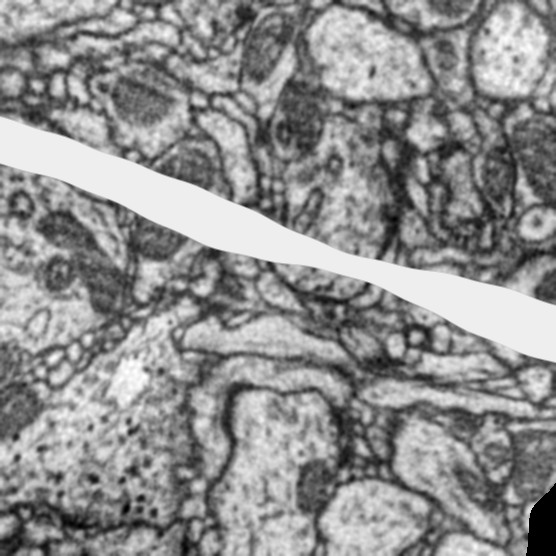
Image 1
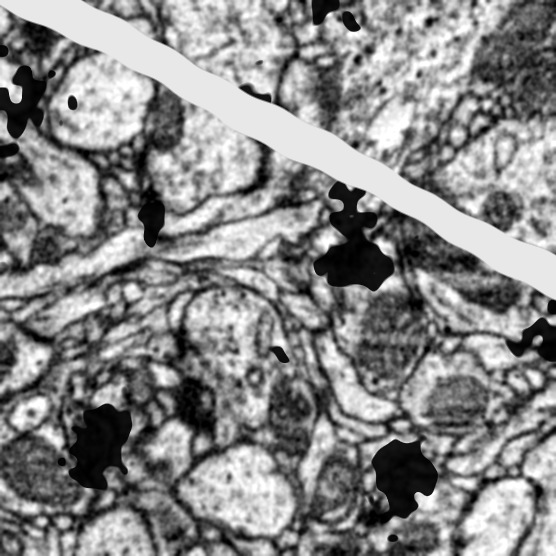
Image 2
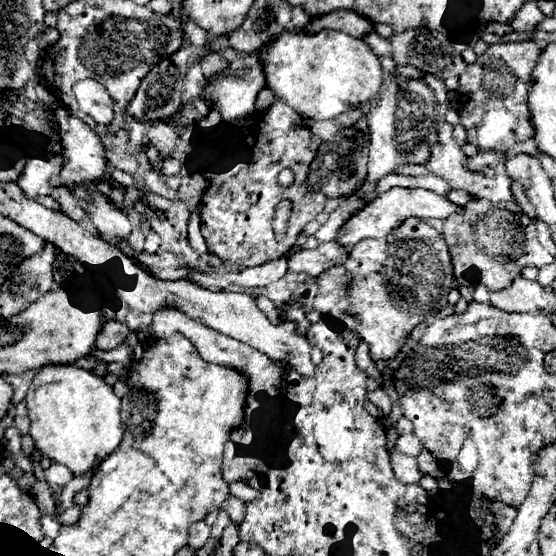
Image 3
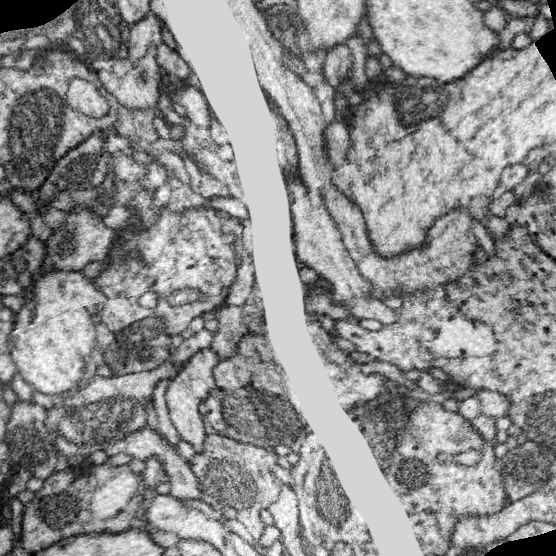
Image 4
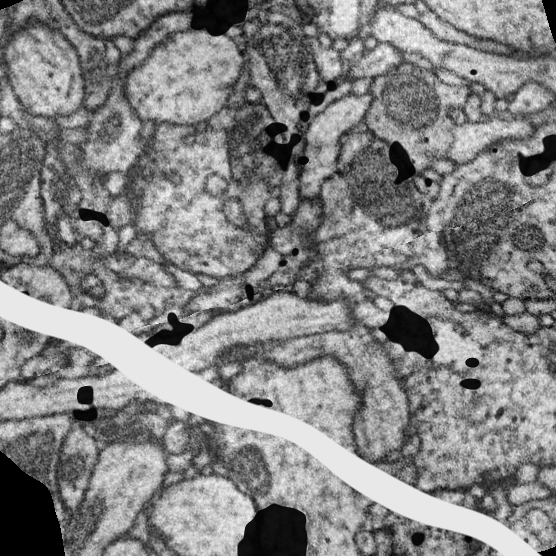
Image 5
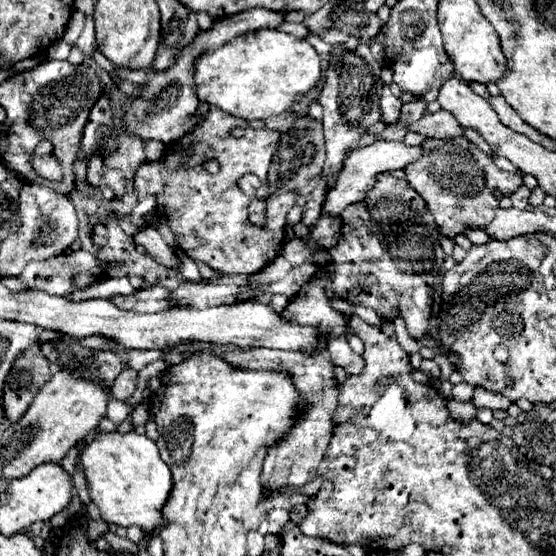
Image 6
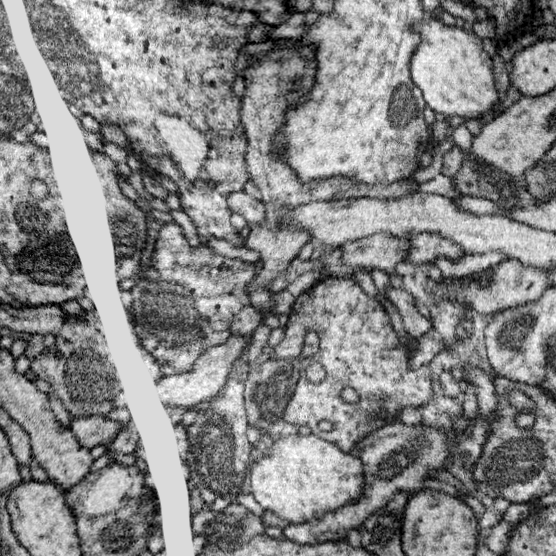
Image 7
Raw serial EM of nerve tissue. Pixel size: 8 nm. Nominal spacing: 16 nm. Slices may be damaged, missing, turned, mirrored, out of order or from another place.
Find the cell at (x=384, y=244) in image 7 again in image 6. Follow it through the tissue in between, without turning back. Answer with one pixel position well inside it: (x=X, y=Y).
(x=193, y=294)

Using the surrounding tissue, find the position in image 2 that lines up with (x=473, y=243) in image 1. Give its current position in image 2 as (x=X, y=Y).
(x=90, y=371)

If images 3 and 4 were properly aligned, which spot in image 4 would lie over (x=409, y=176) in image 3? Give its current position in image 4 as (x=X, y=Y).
(x=156, y=407)

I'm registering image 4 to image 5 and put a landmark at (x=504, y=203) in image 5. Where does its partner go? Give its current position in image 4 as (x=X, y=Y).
(x=342, y=511)

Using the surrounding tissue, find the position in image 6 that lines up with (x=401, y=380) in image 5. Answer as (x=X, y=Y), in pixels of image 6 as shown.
(x=333, y=425)

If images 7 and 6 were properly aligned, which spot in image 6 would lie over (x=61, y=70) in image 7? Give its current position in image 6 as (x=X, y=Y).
(x=508, y=466)

